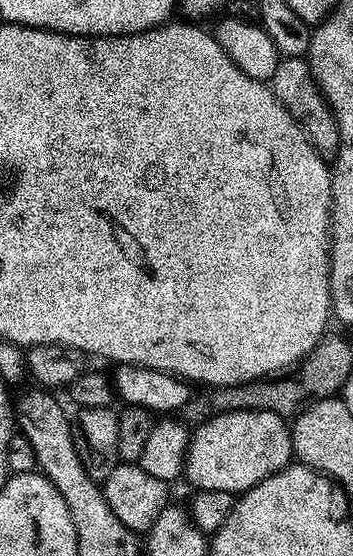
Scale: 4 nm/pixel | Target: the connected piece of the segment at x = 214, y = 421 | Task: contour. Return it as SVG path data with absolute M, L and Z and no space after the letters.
M270 411L220 413L191 430L182 477L196 491L205 489L239 495L282 471L293 457L292 430L285 418Z

